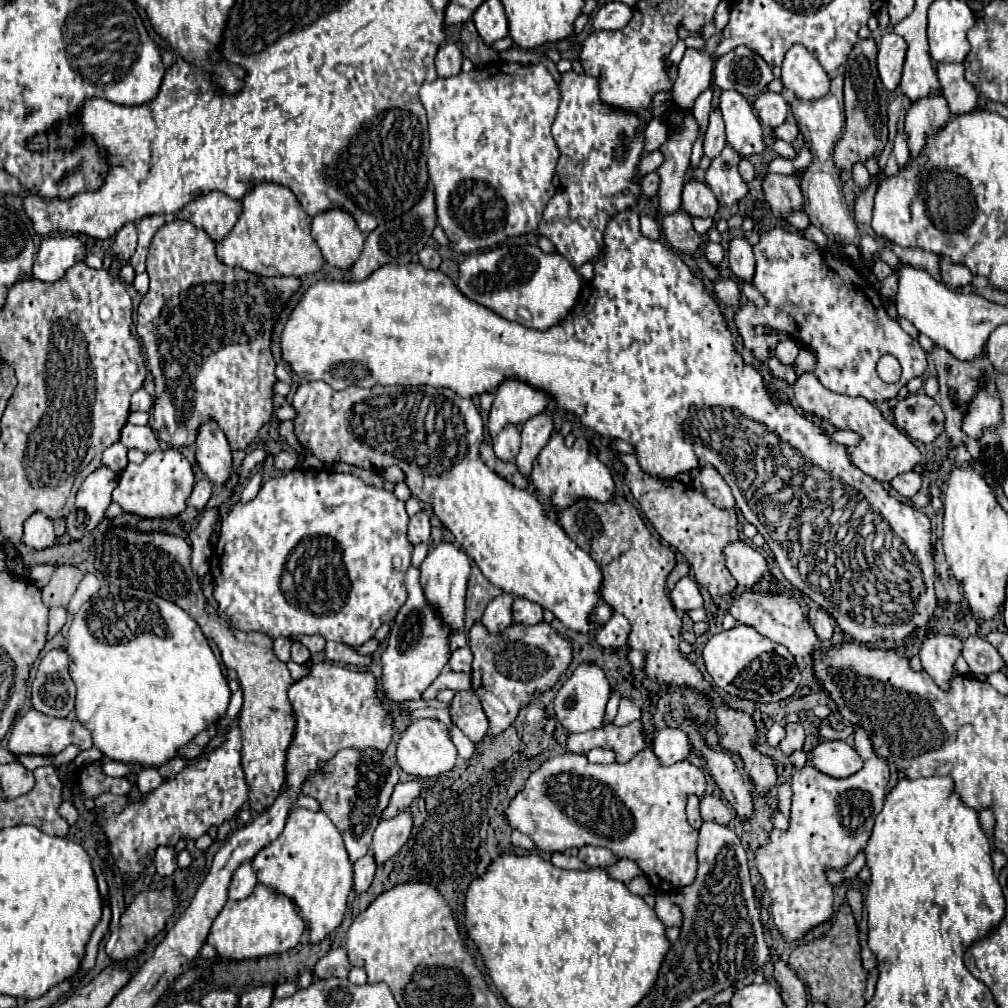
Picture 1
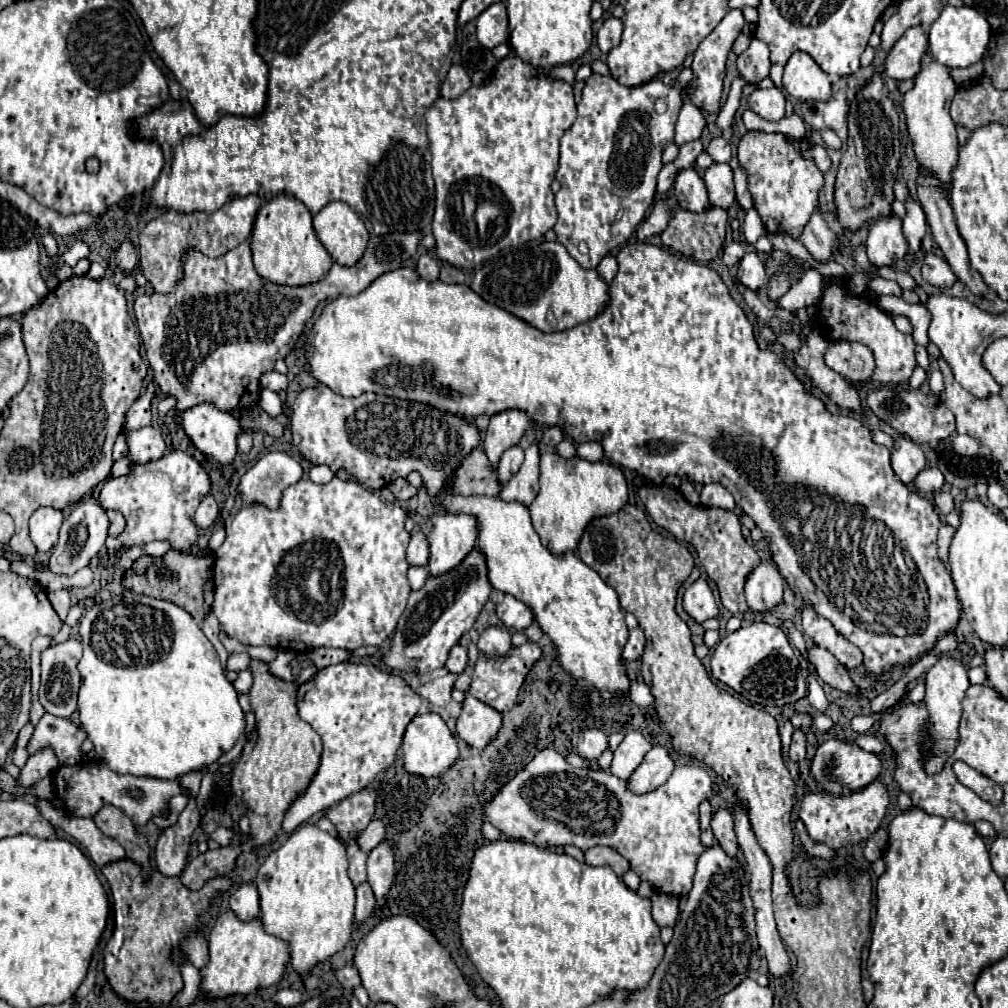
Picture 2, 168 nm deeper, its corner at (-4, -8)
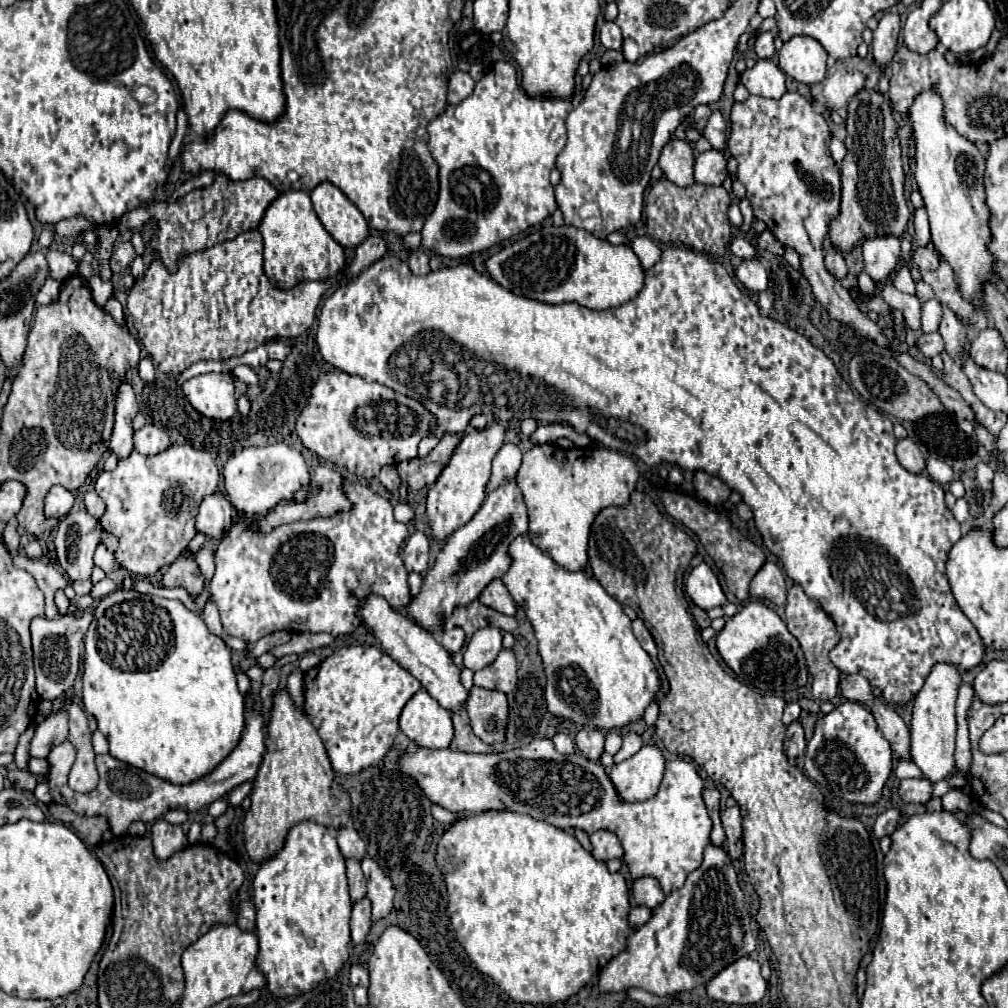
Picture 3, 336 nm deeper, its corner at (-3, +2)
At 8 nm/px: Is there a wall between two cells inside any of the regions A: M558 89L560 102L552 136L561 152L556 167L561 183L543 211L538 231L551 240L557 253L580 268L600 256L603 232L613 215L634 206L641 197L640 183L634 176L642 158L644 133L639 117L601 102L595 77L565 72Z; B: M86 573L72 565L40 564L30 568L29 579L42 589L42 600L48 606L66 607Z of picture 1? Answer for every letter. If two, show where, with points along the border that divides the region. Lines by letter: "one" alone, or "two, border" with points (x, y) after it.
A: one
B: two, border (57, 566), (49, 578), (42, 589)

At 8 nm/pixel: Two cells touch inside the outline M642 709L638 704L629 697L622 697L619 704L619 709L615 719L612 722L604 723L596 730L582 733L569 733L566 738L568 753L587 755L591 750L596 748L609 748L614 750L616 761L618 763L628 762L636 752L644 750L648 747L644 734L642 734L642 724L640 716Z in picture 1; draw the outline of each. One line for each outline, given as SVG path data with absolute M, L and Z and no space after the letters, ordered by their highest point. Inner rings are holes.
M622 697L613 723L616 726L630 724L631 722L640 719L641 714L642 709L639 708L638 704L636 704L632 698Z
M640 719L623 726L616 726L612 721L589 732L569 733L566 745L568 753L583 755L596 748L609 748L614 750L618 763L628 762L636 752L649 746Z

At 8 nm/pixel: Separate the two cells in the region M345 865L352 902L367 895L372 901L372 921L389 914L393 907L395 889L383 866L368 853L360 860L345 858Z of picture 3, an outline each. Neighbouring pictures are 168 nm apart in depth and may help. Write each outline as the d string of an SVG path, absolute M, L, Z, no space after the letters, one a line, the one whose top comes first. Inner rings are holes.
M365 853L360 859L367 880L367 896L372 901L372 921L384 918L392 911L395 889L383 866Z
M345 858L349 894L352 902L364 898L367 895L367 880L362 871L361 861L357 858Z

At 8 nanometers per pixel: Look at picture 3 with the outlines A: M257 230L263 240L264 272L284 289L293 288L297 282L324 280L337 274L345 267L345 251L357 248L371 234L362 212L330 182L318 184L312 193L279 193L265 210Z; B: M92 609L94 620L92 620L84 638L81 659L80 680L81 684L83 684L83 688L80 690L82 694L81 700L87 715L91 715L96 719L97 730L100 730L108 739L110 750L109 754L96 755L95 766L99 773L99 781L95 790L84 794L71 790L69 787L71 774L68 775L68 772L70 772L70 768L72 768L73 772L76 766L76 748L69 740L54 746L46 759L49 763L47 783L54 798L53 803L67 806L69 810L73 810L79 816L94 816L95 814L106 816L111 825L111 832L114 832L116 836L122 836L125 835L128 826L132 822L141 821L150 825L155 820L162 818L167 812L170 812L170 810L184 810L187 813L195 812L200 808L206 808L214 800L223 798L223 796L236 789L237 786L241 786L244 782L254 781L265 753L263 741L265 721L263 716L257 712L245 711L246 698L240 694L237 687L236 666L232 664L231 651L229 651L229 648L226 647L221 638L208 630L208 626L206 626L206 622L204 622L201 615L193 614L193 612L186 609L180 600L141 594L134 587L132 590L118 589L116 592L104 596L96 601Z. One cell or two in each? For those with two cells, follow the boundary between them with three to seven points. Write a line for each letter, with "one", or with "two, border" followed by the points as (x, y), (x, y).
A: two, border (309, 193), (312, 207), (321, 225), (346, 249)
B: two, border (246, 712), (239, 739), (229, 754), (208, 773), (187, 783), (173, 783), (109, 755)

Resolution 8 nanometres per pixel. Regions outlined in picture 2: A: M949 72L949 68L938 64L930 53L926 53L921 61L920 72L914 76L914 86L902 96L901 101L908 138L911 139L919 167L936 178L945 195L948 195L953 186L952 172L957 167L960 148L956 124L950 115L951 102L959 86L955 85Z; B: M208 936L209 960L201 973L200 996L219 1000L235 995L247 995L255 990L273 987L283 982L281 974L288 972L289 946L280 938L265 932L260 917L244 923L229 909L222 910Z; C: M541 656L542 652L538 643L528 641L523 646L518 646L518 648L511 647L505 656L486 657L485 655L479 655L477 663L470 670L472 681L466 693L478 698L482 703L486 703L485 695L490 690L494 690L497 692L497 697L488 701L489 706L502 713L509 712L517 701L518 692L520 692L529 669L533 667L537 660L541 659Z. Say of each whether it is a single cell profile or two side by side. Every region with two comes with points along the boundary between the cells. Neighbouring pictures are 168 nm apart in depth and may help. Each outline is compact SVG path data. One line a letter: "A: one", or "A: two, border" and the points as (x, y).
A: one
B: one
C: one

